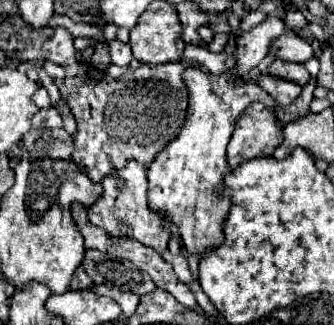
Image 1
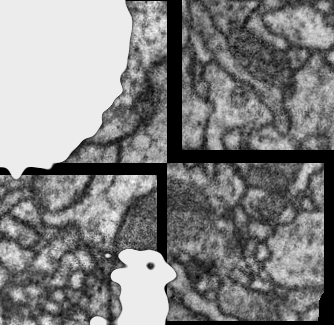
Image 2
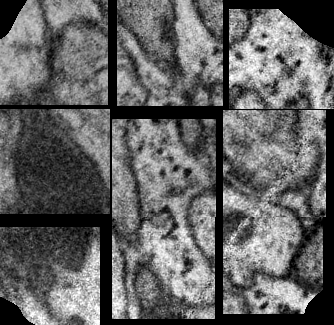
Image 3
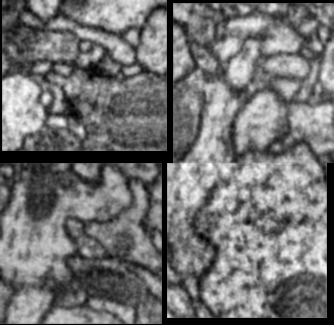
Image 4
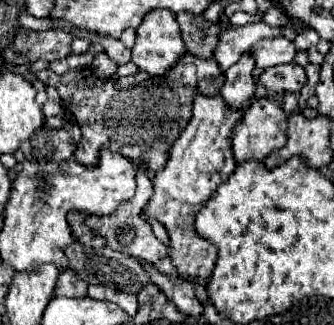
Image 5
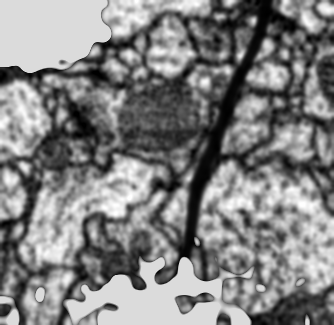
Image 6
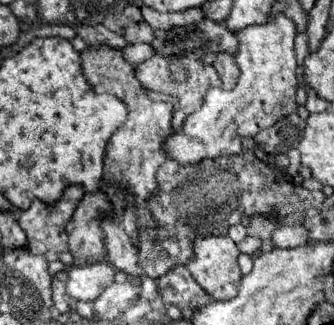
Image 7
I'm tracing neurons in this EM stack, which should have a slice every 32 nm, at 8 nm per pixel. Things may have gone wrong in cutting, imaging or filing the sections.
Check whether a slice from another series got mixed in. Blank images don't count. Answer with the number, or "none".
3

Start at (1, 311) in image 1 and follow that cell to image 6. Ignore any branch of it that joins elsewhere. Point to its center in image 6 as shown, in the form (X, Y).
(15, 277)

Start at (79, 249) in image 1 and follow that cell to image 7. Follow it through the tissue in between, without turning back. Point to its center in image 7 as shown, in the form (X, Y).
(264, 92)

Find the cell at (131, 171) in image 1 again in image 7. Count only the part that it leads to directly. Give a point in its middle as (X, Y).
(186, 78)

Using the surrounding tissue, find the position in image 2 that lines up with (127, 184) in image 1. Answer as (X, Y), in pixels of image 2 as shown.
(226, 139)

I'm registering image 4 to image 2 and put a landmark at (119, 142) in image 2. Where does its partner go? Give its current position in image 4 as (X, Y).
(234, 158)

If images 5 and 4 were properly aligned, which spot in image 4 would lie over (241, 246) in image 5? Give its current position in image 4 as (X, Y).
(237, 252)

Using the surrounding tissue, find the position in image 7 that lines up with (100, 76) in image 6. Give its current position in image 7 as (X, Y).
(272, 218)

